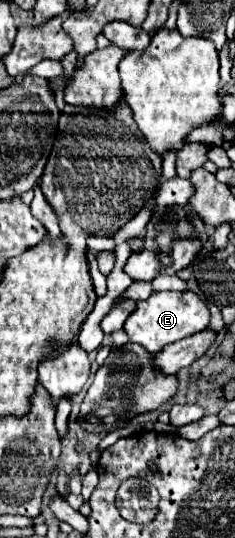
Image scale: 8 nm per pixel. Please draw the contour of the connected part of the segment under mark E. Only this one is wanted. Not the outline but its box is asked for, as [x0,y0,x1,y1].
[125,291,209,353]

